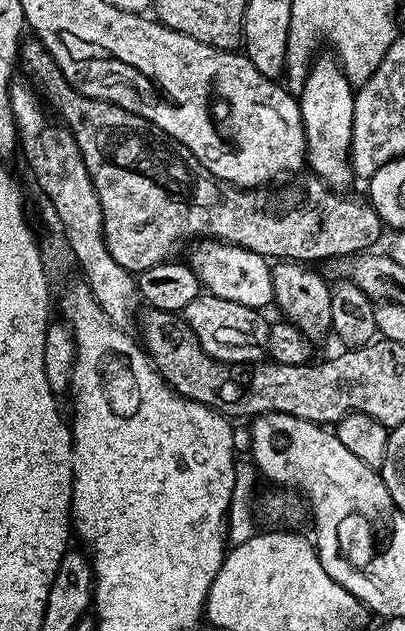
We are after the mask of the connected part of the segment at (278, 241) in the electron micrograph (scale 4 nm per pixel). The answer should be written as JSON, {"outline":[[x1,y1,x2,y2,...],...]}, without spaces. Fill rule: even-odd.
{"outline":[[28,38,21,43,18,53,23,75,42,94,47,107,51,109,62,124,72,132,81,151,82,162,93,182,93,190,97,192,104,215,104,240,106,250,119,266,128,272,139,274,155,264,165,263,180,248,183,240,195,241,197,238,211,238,222,243,244,247,273,261,333,260,355,256,358,252,366,252,377,247,382,225,380,215,372,209,367,199,356,196,344,196,343,191,329,188,315,174,297,175,288,184,288,188,280,188,277,192,268,186,259,188,235,188,225,184,182,142,170,138,161,128,154,126,146,118,134,114,130,110,122,110,122,106,114,106,110,102,95,100,83,96,62,74,62,70,54,62,54,58,39,40]]}

